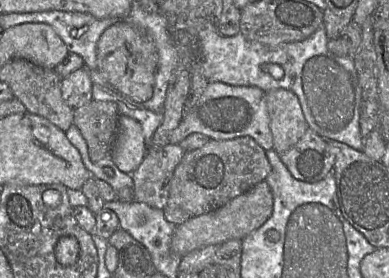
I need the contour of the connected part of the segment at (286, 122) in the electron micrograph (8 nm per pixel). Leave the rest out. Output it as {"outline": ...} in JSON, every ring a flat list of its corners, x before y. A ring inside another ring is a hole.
{"outline":[[279,88,266,92,273,149,282,154,293,147,309,129,298,96]]}

